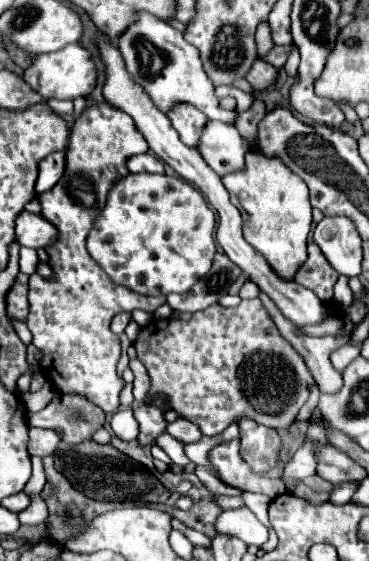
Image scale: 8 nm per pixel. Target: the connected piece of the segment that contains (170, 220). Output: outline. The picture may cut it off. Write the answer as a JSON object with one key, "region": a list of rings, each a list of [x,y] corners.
{"region":[[[129,174],[109,192],[107,204],[101,208],[87,238],[87,250],[117,284],[147,296],[171,292],[183,294],[211,268],[211,260],[215,256],[215,214],[207,206],[203,194],[181,178],[165,174]]]}

